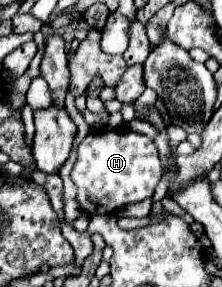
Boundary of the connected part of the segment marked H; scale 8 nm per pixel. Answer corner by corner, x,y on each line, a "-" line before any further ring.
131,130
89,132
77,148
77,160
71,170
71,180
77,186
77,200
87,214
111,214
125,204
151,198
159,178
161,162
157,160
153,140

